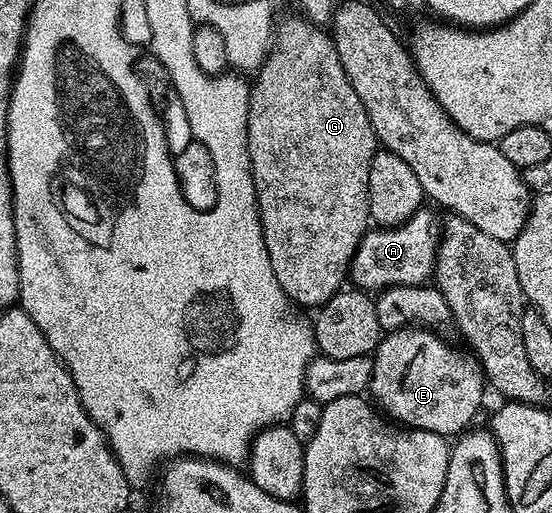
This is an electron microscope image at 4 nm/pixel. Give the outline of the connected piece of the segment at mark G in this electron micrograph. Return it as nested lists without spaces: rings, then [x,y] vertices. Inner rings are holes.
[[[306,17],[298,18],[287,19],[280,27],[278,24],[273,35],[271,50],[267,53],[267,60],[259,66],[258,71],[254,74],[253,82],[250,84],[251,96],[247,106],[247,148],[253,173],[253,185],[259,198],[259,220],[263,226],[265,249],[269,249],[269,261],[273,261],[273,273],[277,273],[277,285],[281,285],[281,289],[287,294],[292,304],[298,305],[300,308],[318,309],[348,282],[351,262],[355,256],[357,245],[369,230],[367,214],[369,209],[367,200],[369,197],[369,165],[373,165],[377,140],[373,125],[369,121],[369,113],[365,113],[365,105],[361,105],[361,97],[357,97],[357,93],[353,93],[353,85],[349,85],[349,77],[345,77],[341,57],[337,57],[337,49],[330,34],[320,24],[313,23]]]

